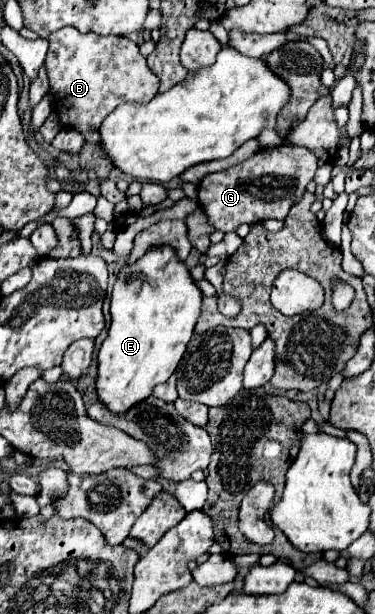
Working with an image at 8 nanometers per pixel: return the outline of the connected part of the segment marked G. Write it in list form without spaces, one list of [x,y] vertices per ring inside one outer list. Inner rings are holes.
[[[302,146],[262,148],[252,158],[224,172],[206,174],[198,184],[198,202],[210,224],[222,232],[236,232],[242,224],[256,224],[268,218],[284,220],[290,208],[302,198],[308,182],[314,180],[318,158]]]

